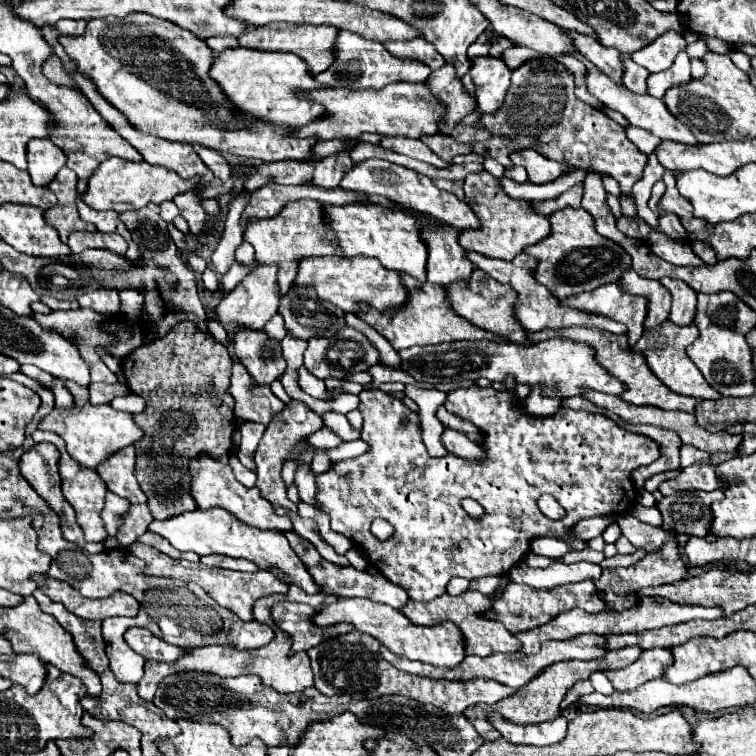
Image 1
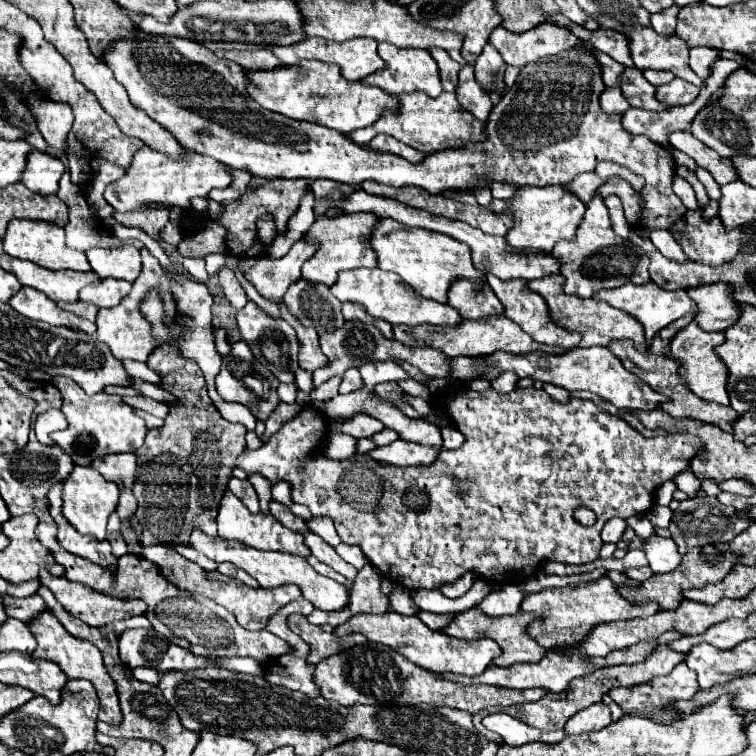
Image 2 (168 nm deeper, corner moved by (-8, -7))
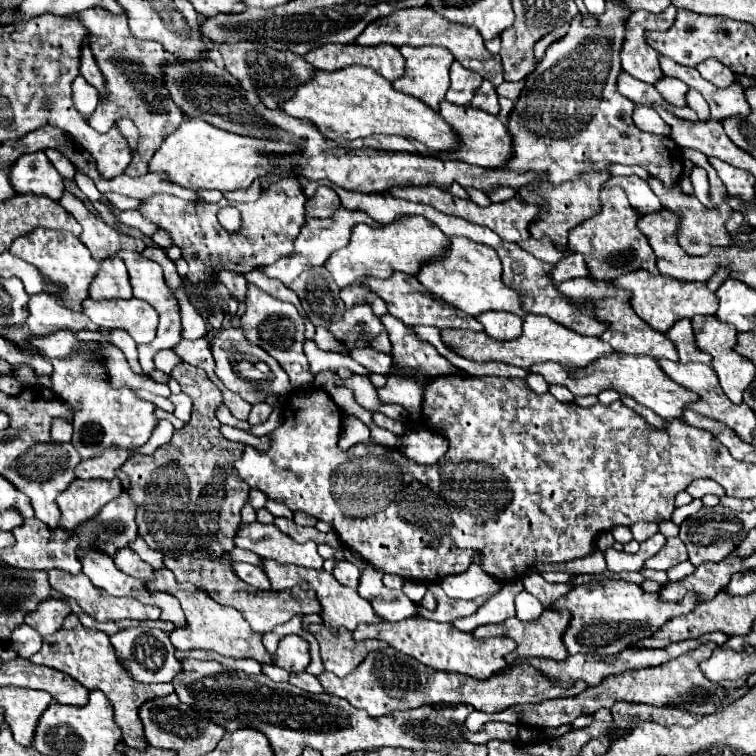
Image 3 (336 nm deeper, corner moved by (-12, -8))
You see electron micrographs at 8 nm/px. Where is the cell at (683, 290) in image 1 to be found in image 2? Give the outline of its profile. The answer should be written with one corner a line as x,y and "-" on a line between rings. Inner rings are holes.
724,283
688,289
688,297
692,297
698,307
696,321
704,331
724,331
738,319
736,301
730,297
730,287

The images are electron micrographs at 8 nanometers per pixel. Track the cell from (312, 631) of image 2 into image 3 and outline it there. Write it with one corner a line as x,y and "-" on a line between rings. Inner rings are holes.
310,624
308,632
320,642
324,668
340,678
356,670
356,666
360,666
368,651
382,650
389,646
377,639
367,639
365,644
358,642
348,630
340,630
340,634
336,636
324,624

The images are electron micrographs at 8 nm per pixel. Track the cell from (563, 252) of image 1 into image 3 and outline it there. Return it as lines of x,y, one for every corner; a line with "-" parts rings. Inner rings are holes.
618,186
614,188
604,188
602,190
602,208
594,218
588,218
580,226
570,230
570,242
568,246
574,252
580,252
586,260
588,270
596,280
612,280
618,278
626,272
634,270
648,270
650,274
658,274
656,268
656,256
648,244
648,238
640,232
638,222
644,214
634,210
626,198
626,192

